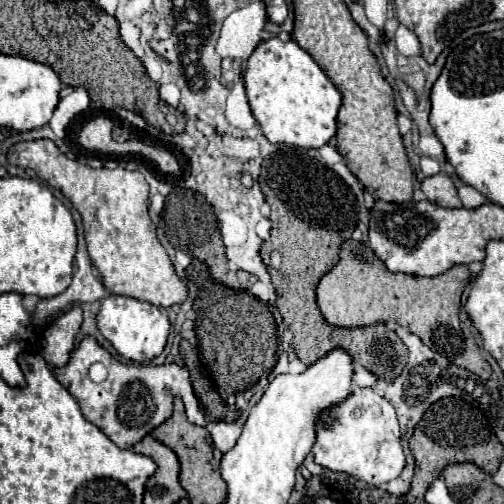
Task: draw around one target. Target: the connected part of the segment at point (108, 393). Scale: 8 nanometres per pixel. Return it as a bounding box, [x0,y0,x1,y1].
[50,336,206,448]

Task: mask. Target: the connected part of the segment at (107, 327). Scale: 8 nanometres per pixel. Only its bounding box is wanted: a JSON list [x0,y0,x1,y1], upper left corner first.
[96,296,170,362]

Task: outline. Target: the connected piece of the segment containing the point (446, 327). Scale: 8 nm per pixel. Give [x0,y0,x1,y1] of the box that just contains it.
[316,238,492,380]

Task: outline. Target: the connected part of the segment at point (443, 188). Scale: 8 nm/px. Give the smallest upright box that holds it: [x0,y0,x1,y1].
[420,172,462,208]

